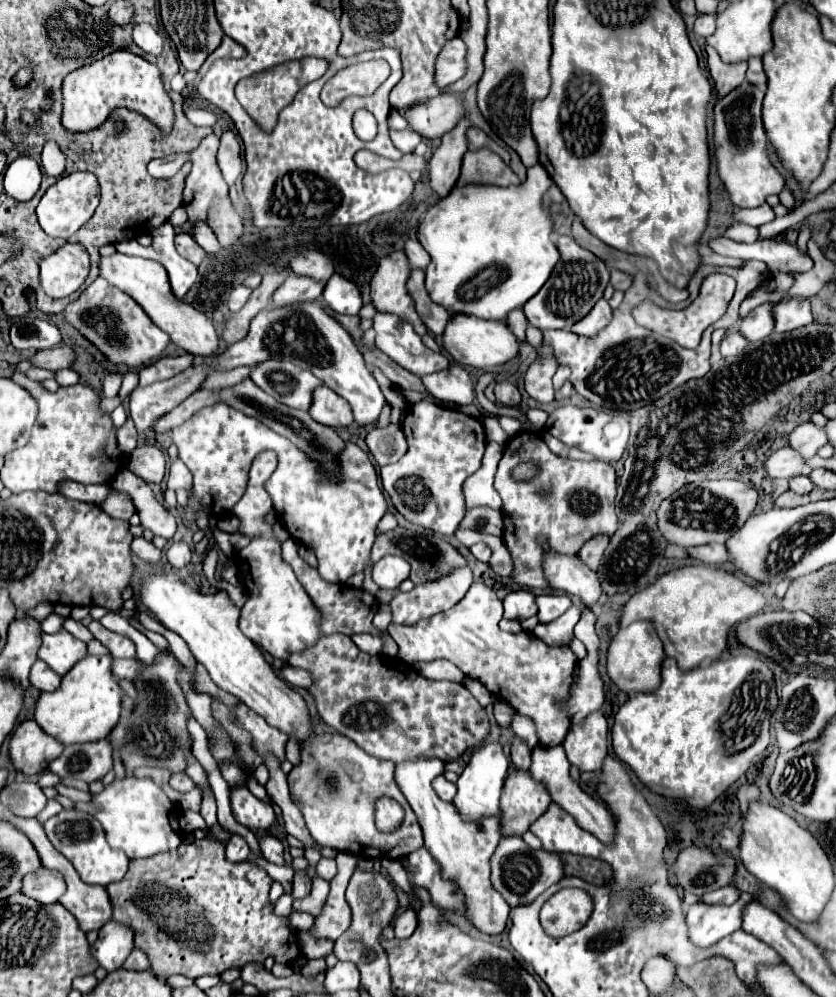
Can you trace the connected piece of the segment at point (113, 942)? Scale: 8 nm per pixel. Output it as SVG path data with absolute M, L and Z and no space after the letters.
M109 921L101 927L99 939L91 947L91 955L107 971L117 971L123 967L125 957L129 957L133 947L133 929L129 929L129 925L121 925L119 921Z

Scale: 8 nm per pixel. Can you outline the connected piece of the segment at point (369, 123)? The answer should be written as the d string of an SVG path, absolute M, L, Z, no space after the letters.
M357 111L353 117L353 129L359 139L371 141L377 135L377 121L369 111Z

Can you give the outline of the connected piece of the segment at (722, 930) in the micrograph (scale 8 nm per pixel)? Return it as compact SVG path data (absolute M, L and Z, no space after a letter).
M743 893L733 905L709 905L697 901L687 911L689 939L697 947L711 947L733 931L741 929L741 909L753 901L753 895Z

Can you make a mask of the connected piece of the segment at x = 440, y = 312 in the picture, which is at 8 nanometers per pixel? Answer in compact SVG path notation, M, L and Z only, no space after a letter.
M411 269L409 273L409 281L407 281L407 291L415 303L415 309L421 317L421 321L425 323L425 327L433 333L433 335L441 335L447 321L449 321L449 313L441 307L441 305L435 305L423 285L425 281L425 273L421 269Z

